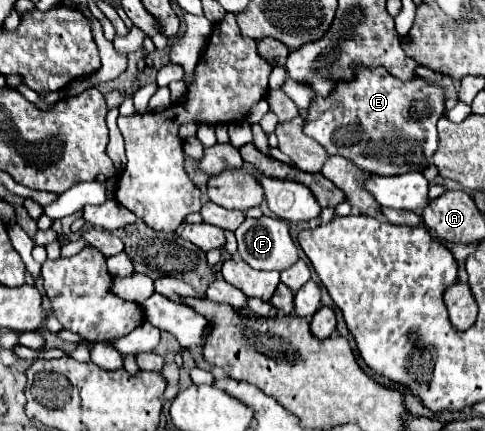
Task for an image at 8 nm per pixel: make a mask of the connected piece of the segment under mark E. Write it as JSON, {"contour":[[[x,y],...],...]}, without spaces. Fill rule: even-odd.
{"contour":[[[356,65],[352,81],[340,81],[330,91],[328,97],[316,95],[310,101],[308,115],[304,119],[304,133],[316,139],[330,155],[342,155],[362,171],[370,171],[374,175],[404,175],[410,171],[422,171],[432,163],[432,155],[438,147],[436,123],[442,115],[444,115],[444,89],[440,87],[440,83],[428,83],[424,79],[400,81],[394,79],[384,67],[368,69]],[[390,135],[394,135],[396,139],[390,141]]]}

